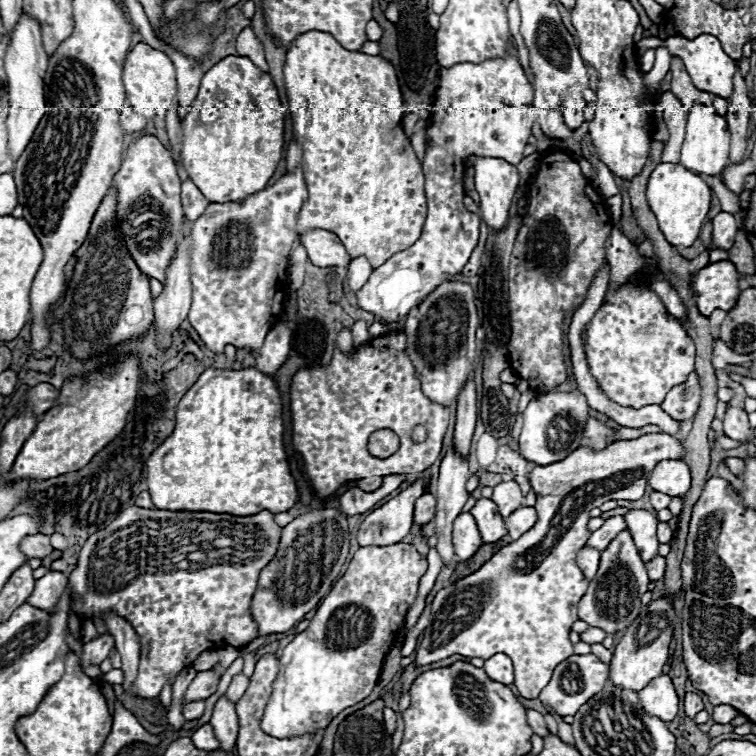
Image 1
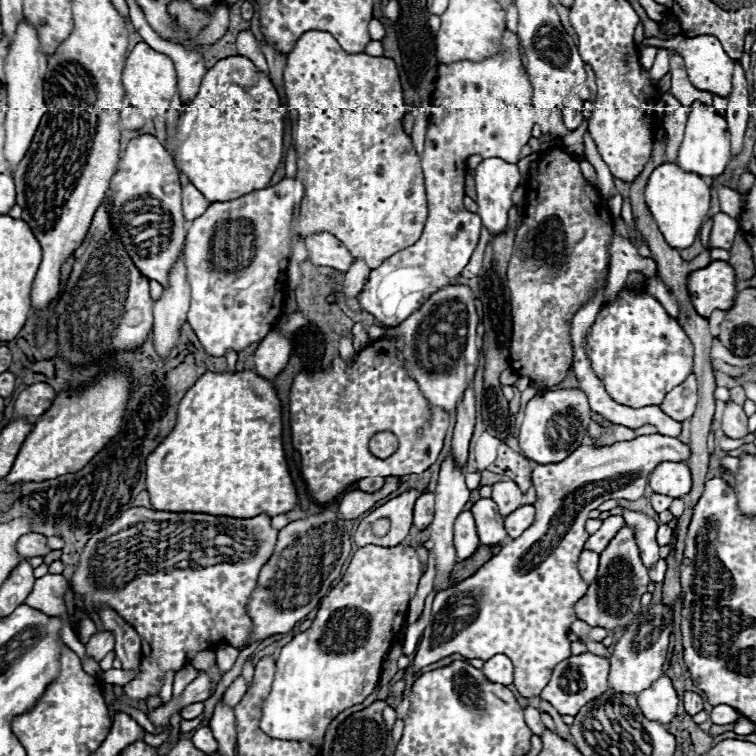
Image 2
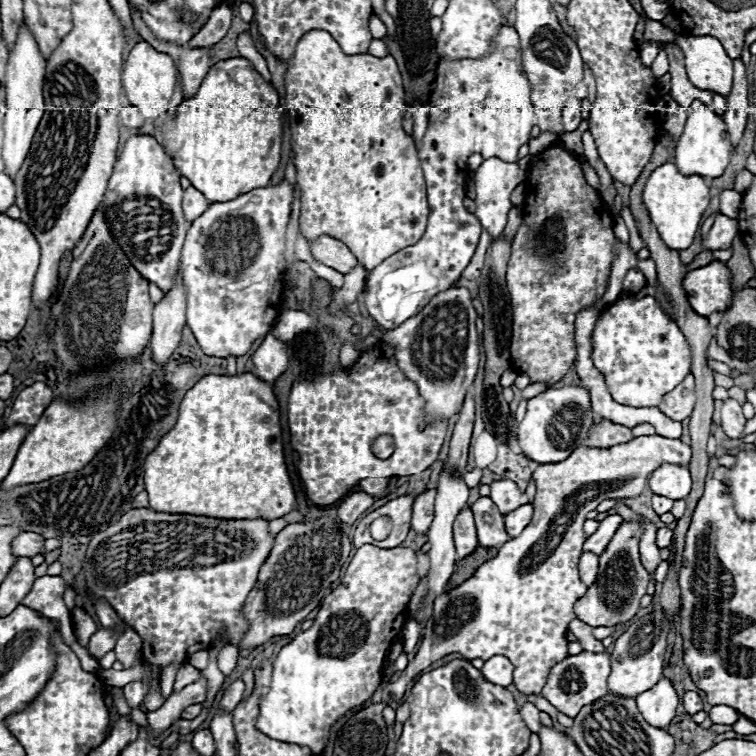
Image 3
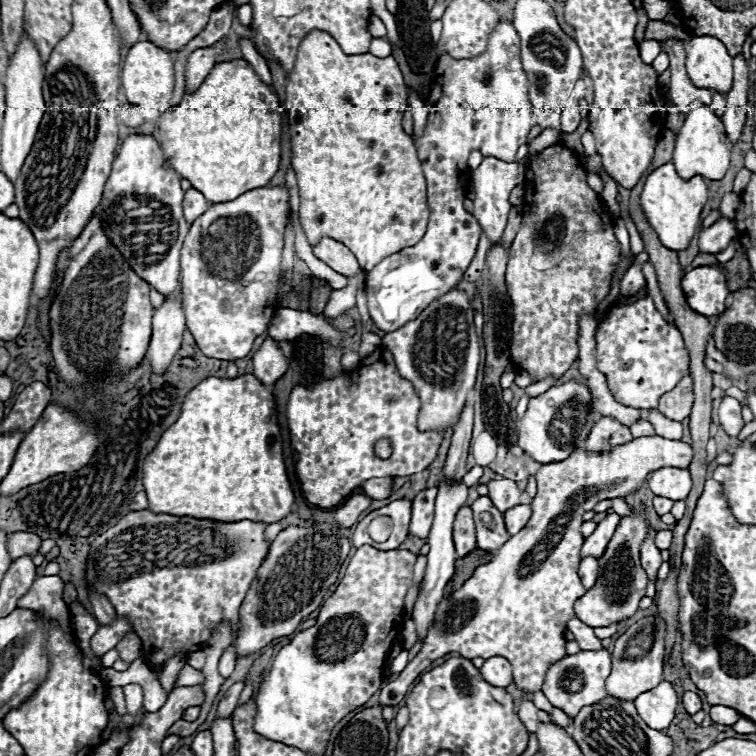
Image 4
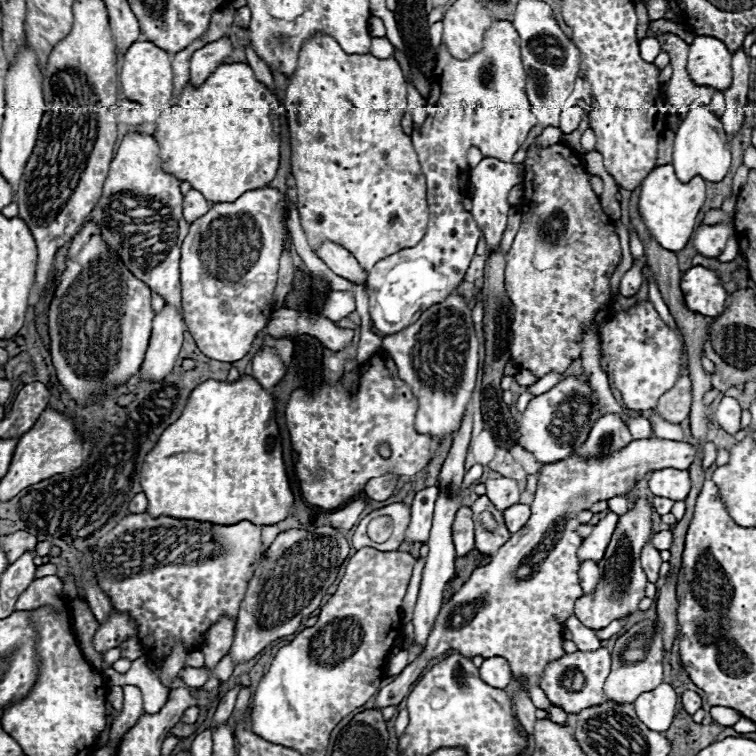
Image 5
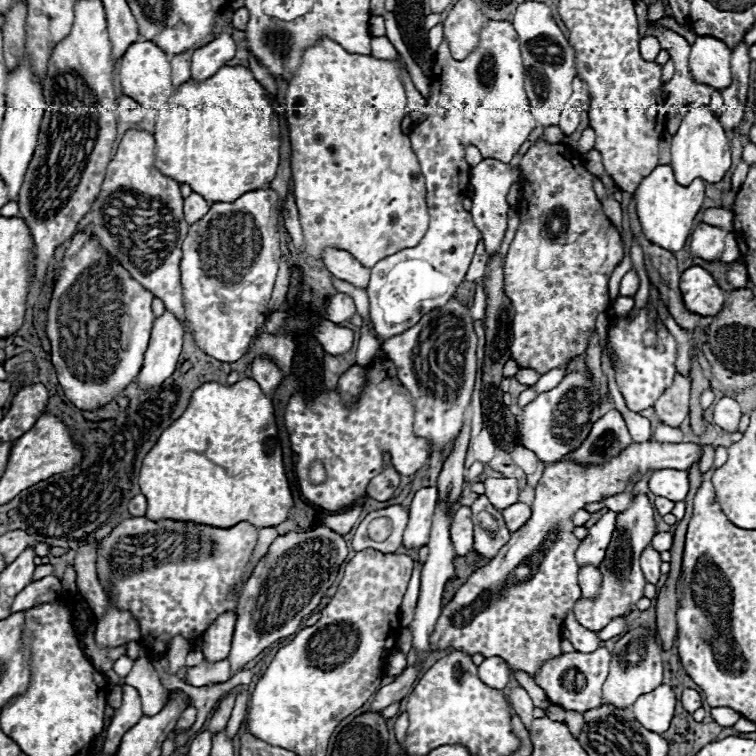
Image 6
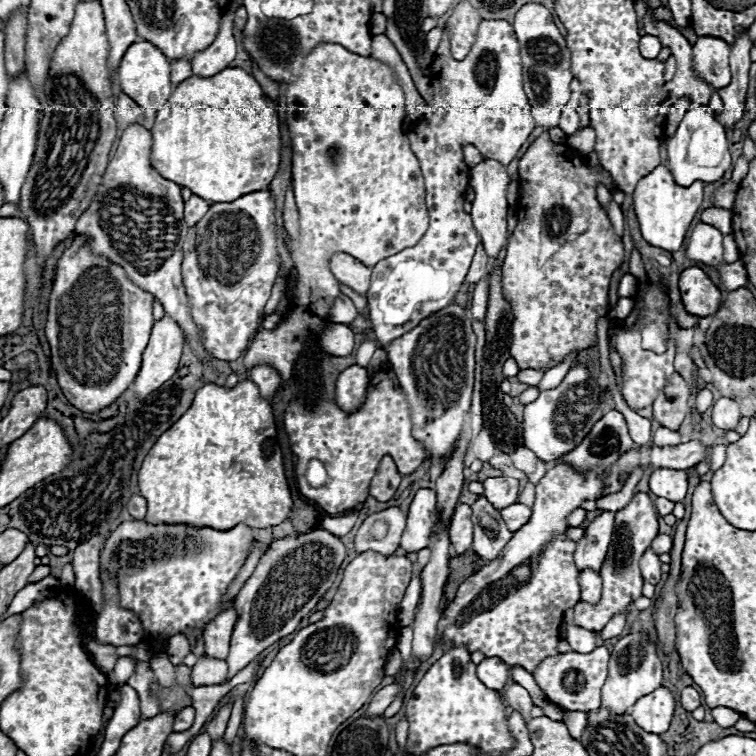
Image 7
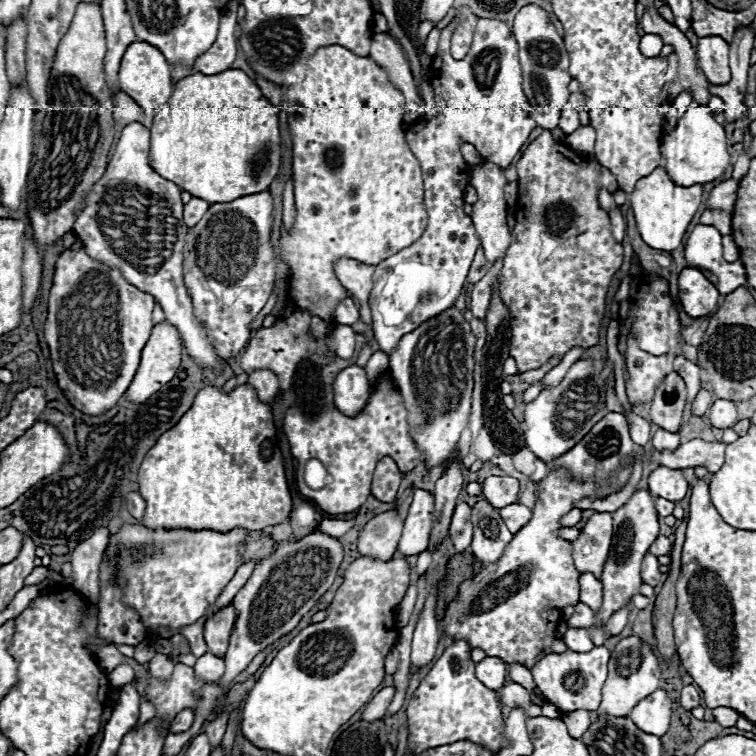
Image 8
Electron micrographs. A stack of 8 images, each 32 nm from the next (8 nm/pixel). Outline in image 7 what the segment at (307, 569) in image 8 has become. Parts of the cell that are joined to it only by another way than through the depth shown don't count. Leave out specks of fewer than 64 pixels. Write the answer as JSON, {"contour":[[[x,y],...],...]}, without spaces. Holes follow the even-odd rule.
{"contour":[[[314,528],[306,534],[290,534],[270,544],[254,574],[236,596],[234,608],[238,612],[238,622],[234,626],[230,654],[226,658],[228,680],[252,662],[264,648],[296,630],[300,620],[312,612],[324,592],[332,586],[344,558],[346,548],[340,536],[322,528]]]}

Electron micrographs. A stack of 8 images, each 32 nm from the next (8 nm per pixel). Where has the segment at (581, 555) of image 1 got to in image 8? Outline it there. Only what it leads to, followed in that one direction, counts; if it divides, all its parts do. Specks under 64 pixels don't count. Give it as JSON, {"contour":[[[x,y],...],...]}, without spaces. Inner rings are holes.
{"contour":[[[592,572],[580,574],[580,602],[594,610],[602,604],[602,582]]]}

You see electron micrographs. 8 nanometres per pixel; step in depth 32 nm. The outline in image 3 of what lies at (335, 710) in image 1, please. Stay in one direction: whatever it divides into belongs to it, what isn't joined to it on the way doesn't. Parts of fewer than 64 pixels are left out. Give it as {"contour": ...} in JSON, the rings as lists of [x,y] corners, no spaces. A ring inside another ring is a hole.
{"contour":[[[366,544],[356,550],[338,588],[334,588],[322,600],[312,628],[296,634],[294,640],[276,656],[268,694],[260,700],[260,716],[256,724],[260,732],[264,732],[268,738],[308,746],[314,754],[322,754],[330,726],[346,710],[364,704],[380,686],[384,658],[392,646],[392,640],[406,622],[406,604],[418,586],[416,564],[416,552],[402,546],[376,548]]]}

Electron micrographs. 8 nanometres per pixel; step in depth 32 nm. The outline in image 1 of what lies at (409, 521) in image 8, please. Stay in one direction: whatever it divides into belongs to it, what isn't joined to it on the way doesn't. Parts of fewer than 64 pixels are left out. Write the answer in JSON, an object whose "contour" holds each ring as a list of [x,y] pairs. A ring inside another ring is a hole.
{"contour":[[[424,492],[418,500],[416,500],[416,508],[414,508],[414,522],[416,524],[428,524],[434,518],[436,512],[436,498],[430,492]]]}

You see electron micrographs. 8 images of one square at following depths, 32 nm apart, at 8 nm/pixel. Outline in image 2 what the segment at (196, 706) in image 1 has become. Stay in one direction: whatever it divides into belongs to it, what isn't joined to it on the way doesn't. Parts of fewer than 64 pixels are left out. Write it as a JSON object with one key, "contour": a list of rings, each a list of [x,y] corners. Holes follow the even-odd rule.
{"contour":[[[194,702],[194,704],[188,704],[188,706],[182,708],[182,718],[184,720],[192,720],[192,718],[198,718],[202,712],[204,712],[204,704],[202,702]]]}

